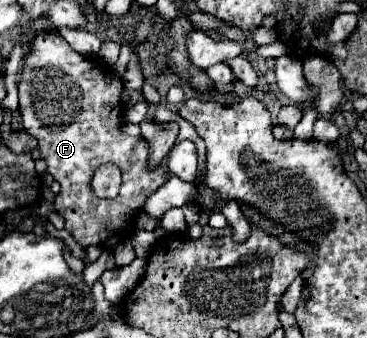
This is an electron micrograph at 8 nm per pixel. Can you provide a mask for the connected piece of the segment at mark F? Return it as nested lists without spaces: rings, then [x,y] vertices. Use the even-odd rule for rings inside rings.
[[[42,28],[36,30],[32,48],[24,58],[24,68],[18,80],[22,124],[24,124],[24,130],[38,140],[40,158],[46,162],[46,168],[54,176],[54,180],[62,186],[62,192],[54,200],[54,206],[64,216],[66,230],[84,248],[106,244],[110,238],[116,238],[116,236],[120,236],[118,238],[120,242],[126,240],[132,232],[134,212],[138,214],[146,198],[166,182],[166,172],[162,166],[158,166],[156,170],[148,170],[148,144],[140,138],[124,134],[118,126],[124,110],[120,102],[122,88],[124,88],[122,82],[114,74],[110,74],[108,68],[104,72],[104,68],[94,64],[90,58],[76,54],[56,30],[42,30]],[[106,162],[114,162],[122,172],[120,196],[114,200],[98,198],[96,194],[92,194],[92,186],[90,186],[96,168]]]

